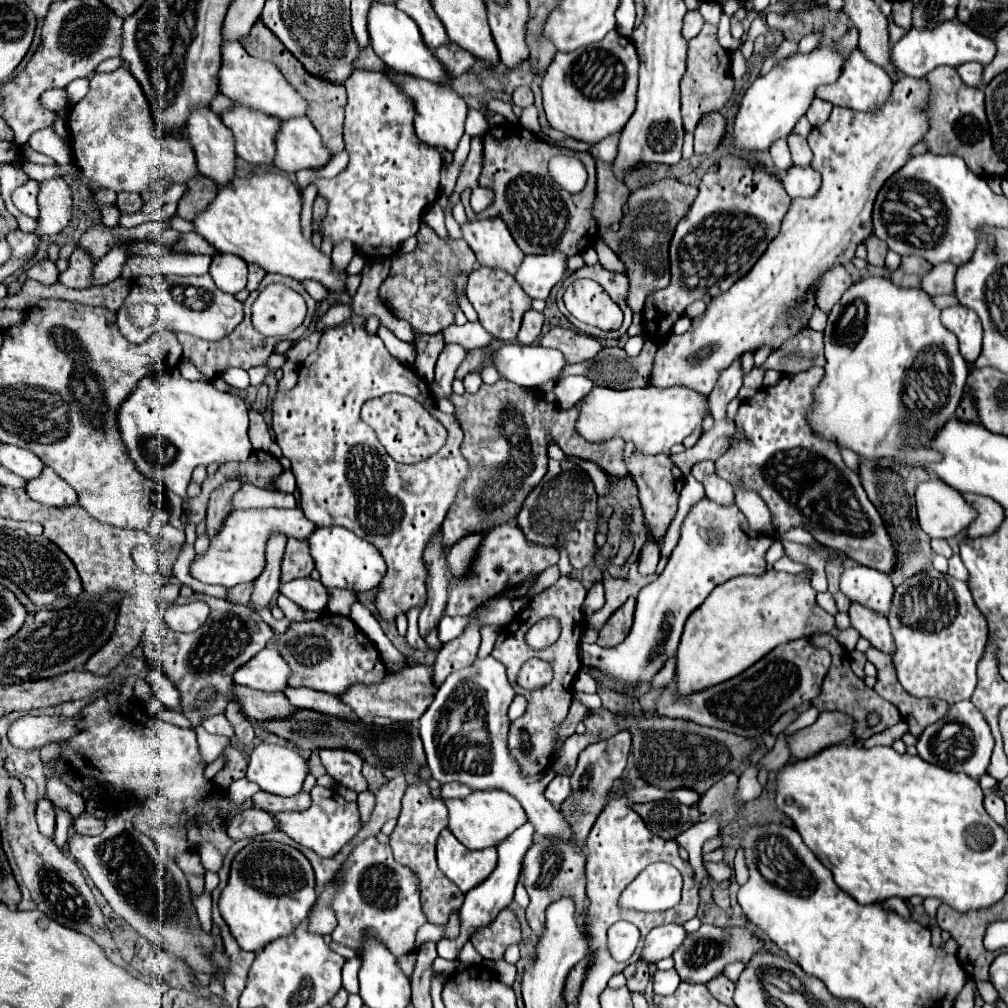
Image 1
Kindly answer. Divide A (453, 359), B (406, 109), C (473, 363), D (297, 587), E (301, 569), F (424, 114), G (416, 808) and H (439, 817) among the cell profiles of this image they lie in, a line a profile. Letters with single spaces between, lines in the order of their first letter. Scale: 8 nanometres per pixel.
A
B
C
D
E
F
G H

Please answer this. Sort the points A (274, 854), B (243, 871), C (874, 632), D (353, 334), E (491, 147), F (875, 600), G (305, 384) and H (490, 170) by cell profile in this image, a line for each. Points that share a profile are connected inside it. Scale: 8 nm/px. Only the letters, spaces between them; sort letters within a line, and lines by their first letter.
A B
C
D G
E H
F

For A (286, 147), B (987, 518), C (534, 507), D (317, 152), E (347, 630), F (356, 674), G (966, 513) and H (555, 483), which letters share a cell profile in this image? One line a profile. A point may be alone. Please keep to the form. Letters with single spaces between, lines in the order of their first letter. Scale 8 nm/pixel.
A D
B
C H
E F
G

